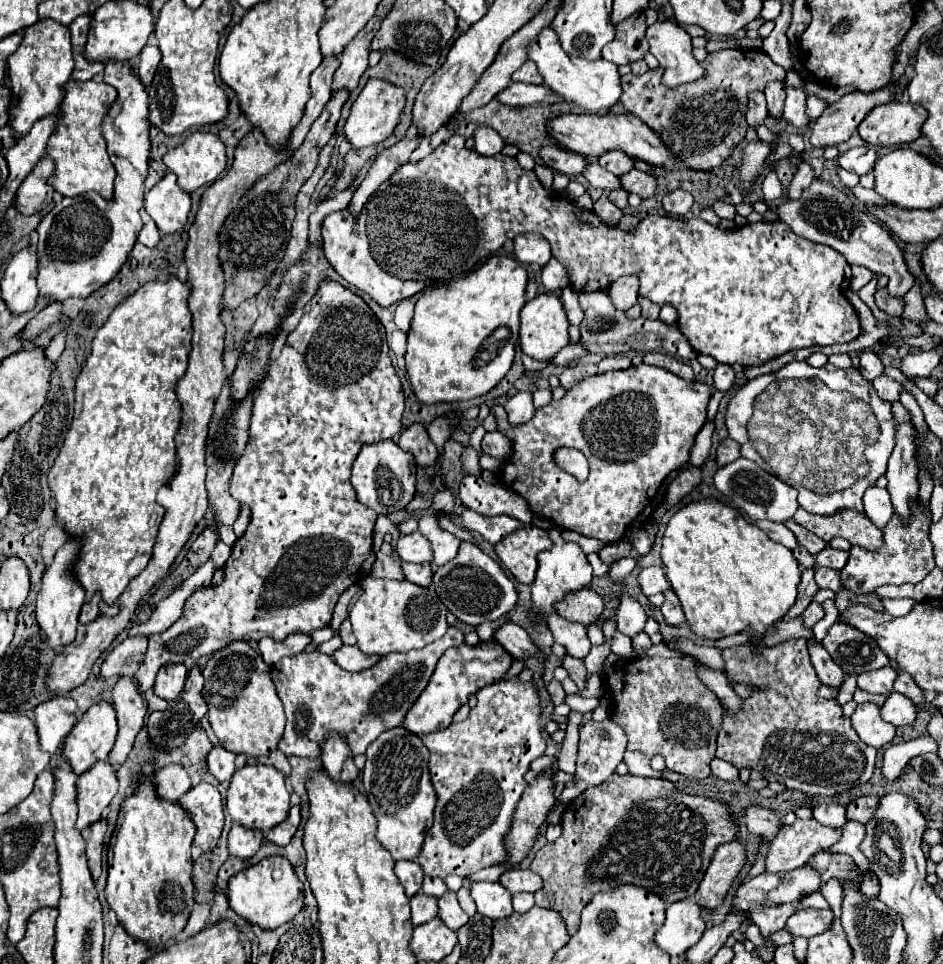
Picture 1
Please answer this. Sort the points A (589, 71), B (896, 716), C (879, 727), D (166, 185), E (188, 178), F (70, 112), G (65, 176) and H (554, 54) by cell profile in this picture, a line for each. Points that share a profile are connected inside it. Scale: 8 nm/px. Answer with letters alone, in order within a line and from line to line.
A H
B
C
D
E
F G

